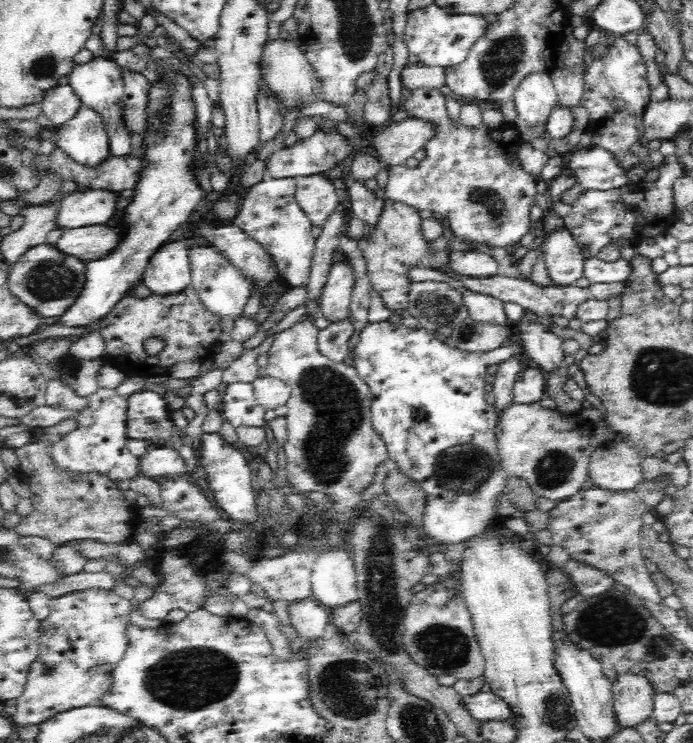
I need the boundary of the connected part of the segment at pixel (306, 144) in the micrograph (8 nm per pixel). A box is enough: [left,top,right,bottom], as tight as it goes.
[267,129,352,178]

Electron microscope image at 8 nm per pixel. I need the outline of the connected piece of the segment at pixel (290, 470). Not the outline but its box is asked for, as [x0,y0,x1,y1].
[265,204,387,512]

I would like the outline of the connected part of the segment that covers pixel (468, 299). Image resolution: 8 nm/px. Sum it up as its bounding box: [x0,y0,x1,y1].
[463,290,513,327]

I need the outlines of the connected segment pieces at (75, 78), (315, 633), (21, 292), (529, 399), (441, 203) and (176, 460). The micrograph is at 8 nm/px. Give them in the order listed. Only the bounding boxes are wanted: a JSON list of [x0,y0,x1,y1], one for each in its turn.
[[68,57,132,157],[289,598,330,642],[7,243,85,318],[513,367,549,404],[379,88,539,249],[136,443,199,478]]

